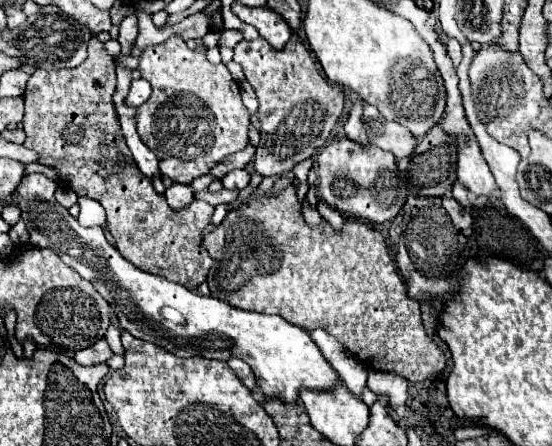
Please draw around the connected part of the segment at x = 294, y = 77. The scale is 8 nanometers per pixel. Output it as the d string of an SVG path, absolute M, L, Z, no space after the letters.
M293 35L291 39L293 41L281 51L271 49L261 37L255 41L241 41L235 47L233 61L241 63L243 73L259 99L261 143L253 159L253 171L261 177L289 173L299 161L311 157L315 149L323 147L345 103L343 91L327 83L299 37Z

